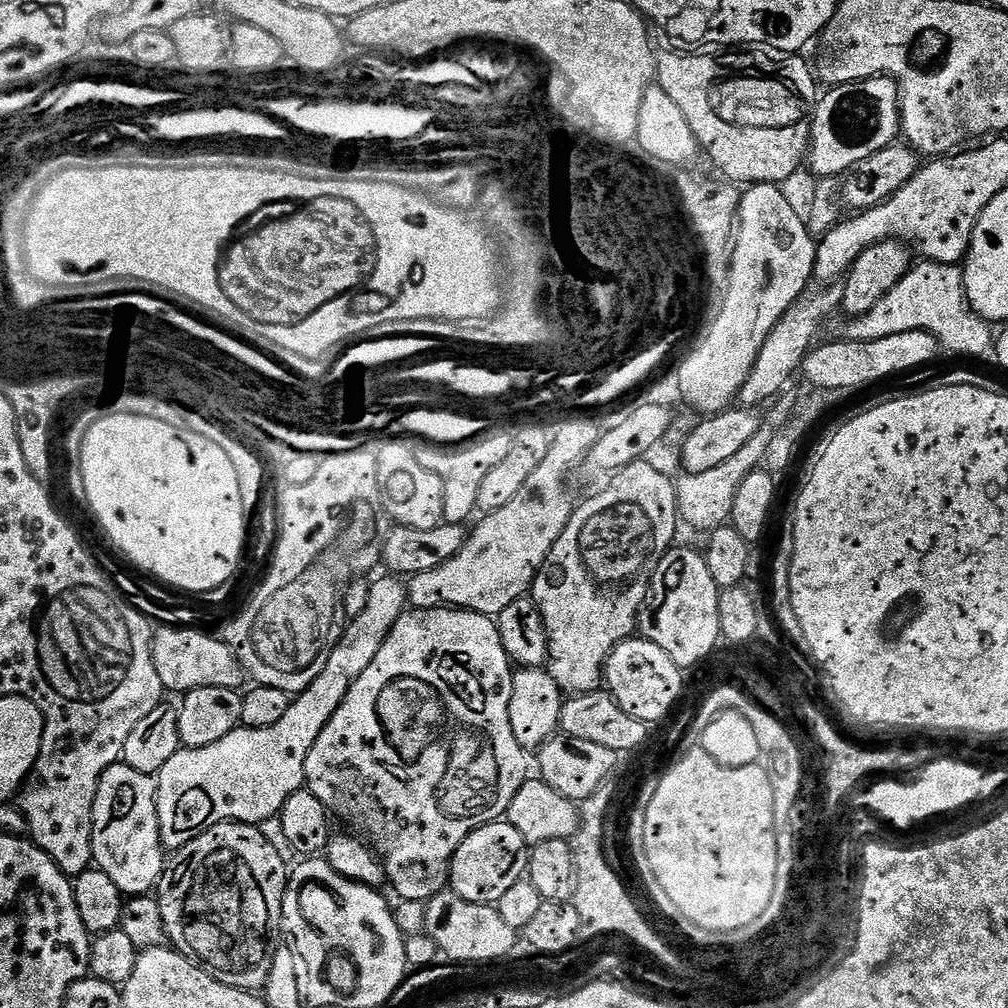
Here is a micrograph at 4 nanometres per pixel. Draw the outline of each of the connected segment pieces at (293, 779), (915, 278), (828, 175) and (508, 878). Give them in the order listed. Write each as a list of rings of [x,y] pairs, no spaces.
[[[395,574],[383,575],[369,583],[366,610],[347,621],[338,646],[330,650],[330,658],[322,666],[322,674],[293,699],[290,710],[286,710],[279,722],[261,728],[238,727],[226,734],[226,738],[210,742],[210,746],[181,747],[162,766],[155,777],[156,813],[160,841],[165,849],[186,846],[216,824],[235,822],[259,826],[279,816],[290,794],[305,787],[306,754],[310,754],[314,742],[318,742],[318,734],[322,734],[338,706],[342,706],[350,686],[374,662],[374,654],[382,650],[382,642],[386,642],[386,634],[390,634],[394,622],[409,607],[405,581]]]
[[[919,261],[875,304],[866,315],[846,320],[838,332],[839,337],[848,341],[873,341],[895,334],[922,330],[935,337],[937,343],[954,353],[964,356],[980,356],[994,344],[994,331],[989,321],[982,319],[968,307],[965,294],[963,269],[959,265]]]
[[[876,77],[874,79],[856,81],[852,84],[841,84],[835,85],[828,90],[828,94],[824,95],[817,101],[816,110],[813,113],[812,120],[812,138],[810,141],[809,153],[806,157],[808,168],[814,176],[819,179],[835,179],[845,175],[848,171],[851,171],[861,162],[865,161],[866,158],[871,156],[874,153],[877,153],[878,150],[887,148],[889,145],[895,143],[899,132],[901,131],[900,126],[900,96],[897,94],[897,84],[892,77]]]
[[[503,819],[495,820],[492,824],[483,824],[480,828],[473,828],[466,842],[458,846],[458,850],[452,856],[452,865],[448,871],[448,882],[450,890],[458,894],[471,904],[491,904],[499,905],[502,898],[506,898],[506,893],[510,891],[510,886],[514,886],[518,881],[525,879],[528,870],[528,854],[530,846],[514,826],[510,826]]]

